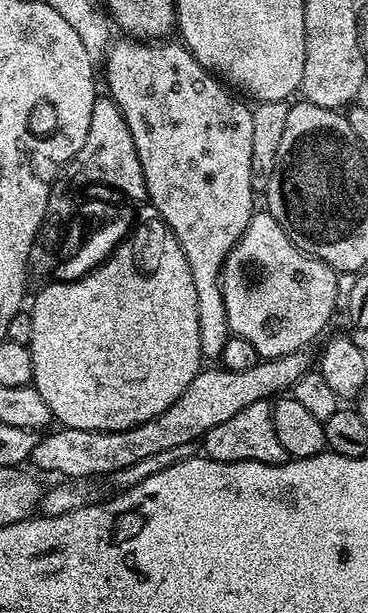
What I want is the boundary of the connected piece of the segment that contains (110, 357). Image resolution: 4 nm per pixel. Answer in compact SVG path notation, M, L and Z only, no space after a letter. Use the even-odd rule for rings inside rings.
M151 216L147 222L139 221L130 230L114 251L101 265L74 282L51 281L43 285L42 290L34 298L34 307L28 310L32 320L32 340L30 355L32 356L33 385L44 396L44 404L48 404L51 415L59 418L62 426L84 428L85 430L127 430L133 426L144 424L160 412L164 412L192 384L192 380L203 369L204 359L200 348L200 320L196 312L196 284L192 284L192 272L188 268L186 253L180 248L176 236L166 227L165 222L157 216Z

